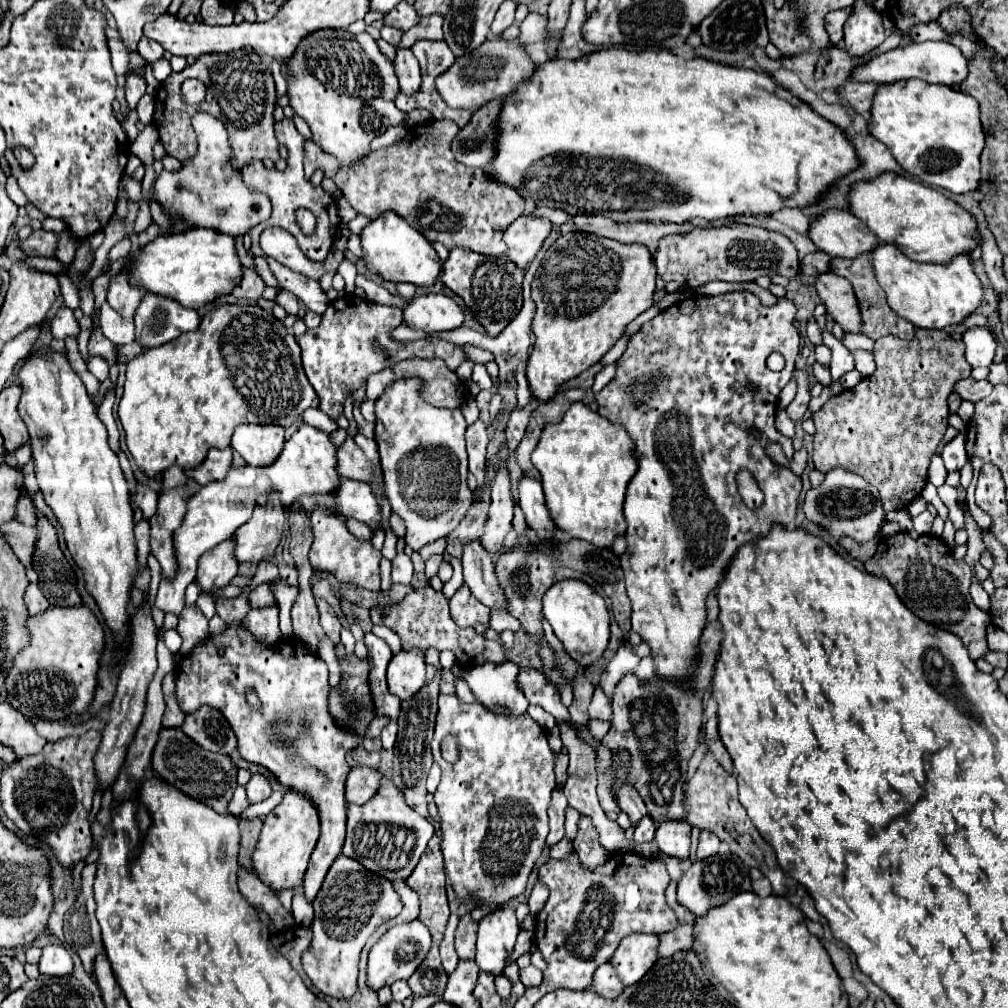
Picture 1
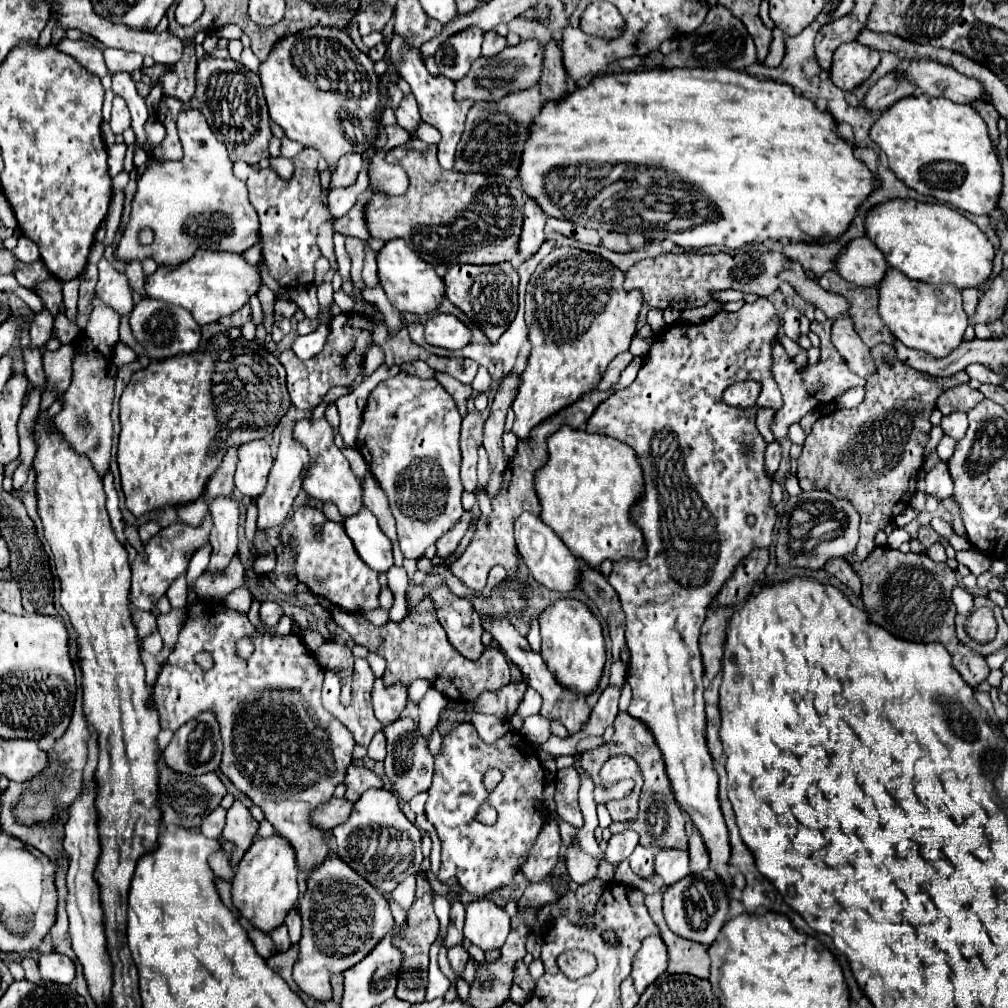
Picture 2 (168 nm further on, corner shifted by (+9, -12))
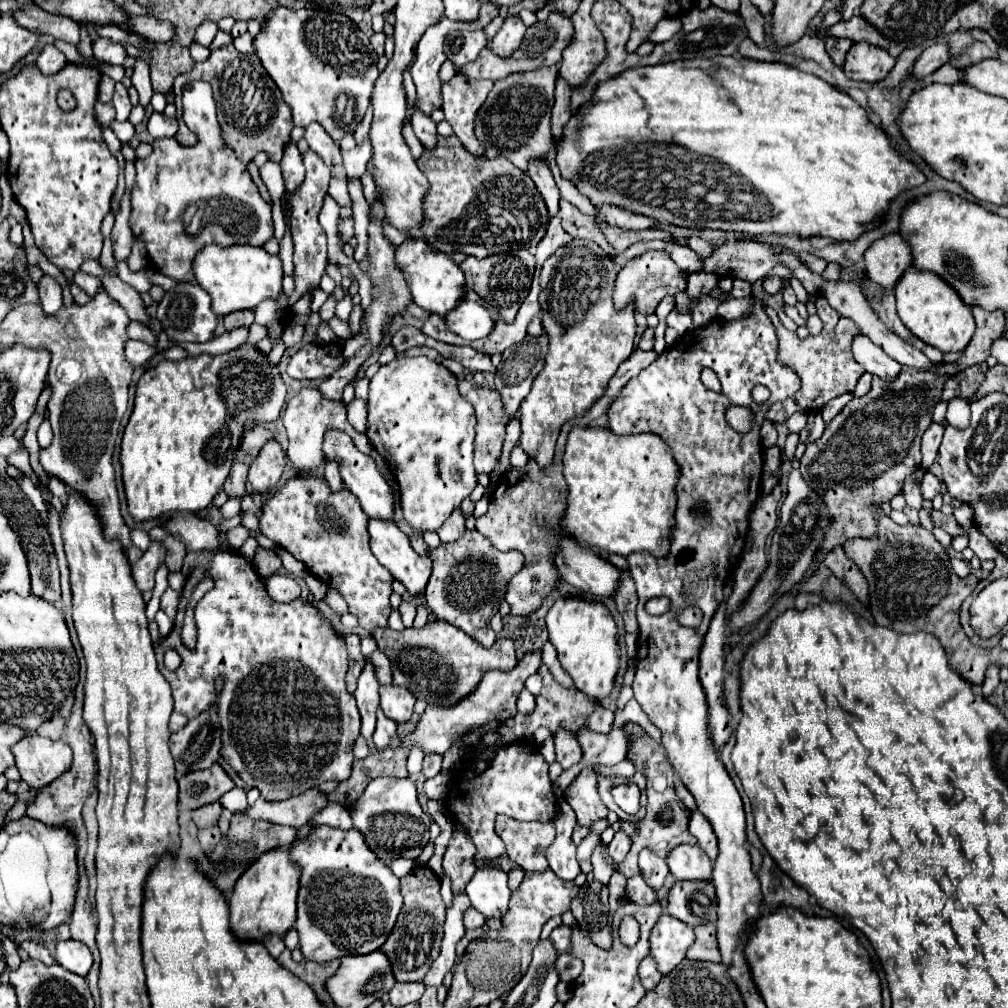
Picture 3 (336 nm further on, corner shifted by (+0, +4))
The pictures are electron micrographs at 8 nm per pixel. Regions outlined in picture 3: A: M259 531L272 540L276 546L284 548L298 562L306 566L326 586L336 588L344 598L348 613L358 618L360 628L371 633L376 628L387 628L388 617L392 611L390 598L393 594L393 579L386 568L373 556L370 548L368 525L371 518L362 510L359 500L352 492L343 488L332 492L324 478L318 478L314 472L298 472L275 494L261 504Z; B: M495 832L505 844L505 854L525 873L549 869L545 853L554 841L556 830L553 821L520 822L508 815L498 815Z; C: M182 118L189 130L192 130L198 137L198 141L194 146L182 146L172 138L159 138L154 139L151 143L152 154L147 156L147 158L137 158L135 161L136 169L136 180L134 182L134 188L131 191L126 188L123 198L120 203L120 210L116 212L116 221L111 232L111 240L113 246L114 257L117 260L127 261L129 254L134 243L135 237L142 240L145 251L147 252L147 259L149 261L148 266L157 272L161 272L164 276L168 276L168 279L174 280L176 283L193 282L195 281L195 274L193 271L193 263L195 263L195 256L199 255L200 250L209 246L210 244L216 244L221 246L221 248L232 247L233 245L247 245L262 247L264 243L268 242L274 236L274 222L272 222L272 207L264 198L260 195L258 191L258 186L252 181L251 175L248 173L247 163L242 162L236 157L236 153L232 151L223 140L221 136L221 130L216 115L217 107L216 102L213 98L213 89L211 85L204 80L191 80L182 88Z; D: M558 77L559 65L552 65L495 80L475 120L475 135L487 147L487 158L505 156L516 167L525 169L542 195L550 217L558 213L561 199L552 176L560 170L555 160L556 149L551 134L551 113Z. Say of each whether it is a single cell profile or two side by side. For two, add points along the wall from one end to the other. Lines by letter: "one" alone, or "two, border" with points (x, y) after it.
A: one
B: one
C: two, border (131, 191), (128, 226), (134, 237)
D: two, border (526, 169), (526, 165), (531, 159), (541, 157), (546, 160), (552, 174)

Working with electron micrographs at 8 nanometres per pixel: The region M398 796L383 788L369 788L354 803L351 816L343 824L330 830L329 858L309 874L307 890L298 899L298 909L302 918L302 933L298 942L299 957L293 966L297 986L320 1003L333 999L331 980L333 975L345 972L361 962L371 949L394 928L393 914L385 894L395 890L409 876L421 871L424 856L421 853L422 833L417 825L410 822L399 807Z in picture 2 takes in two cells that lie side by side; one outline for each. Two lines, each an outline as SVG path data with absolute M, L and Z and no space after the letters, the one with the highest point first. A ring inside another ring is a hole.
M369 788L363 792L361 798L354 803L351 816L343 824L330 830L331 838L336 841L336 855L345 864L350 865L359 876L377 888L383 895L395 890L401 882L409 876L417 875L421 871L424 856L421 853L422 833L417 825L410 822L399 807L398 796L383 788Z
M333 839L330 841L330 850L329 858L309 874L305 895L298 899L302 933L298 942L299 957L292 971L292 977L300 990L320 1003L330 1002L333 999L334 992L330 982L332 976L343 973L361 962L371 949L394 928L393 924L395 924L386 896L352 870L350 865L338 858L336 841Z

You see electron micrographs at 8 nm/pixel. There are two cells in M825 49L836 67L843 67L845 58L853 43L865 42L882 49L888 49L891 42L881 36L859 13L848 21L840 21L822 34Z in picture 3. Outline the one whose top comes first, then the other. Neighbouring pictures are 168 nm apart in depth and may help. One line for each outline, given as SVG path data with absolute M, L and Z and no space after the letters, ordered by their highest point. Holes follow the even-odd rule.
M856 13L848 21L840 21L831 26L827 32L822 34L822 38L833 36L833 39L848 39L852 43L865 42L882 49L888 49L891 42L881 36L859 13Z
M833 36L825 38L826 52L829 54L836 67L843 67L845 58L852 44L851 40L848 39L833 39Z

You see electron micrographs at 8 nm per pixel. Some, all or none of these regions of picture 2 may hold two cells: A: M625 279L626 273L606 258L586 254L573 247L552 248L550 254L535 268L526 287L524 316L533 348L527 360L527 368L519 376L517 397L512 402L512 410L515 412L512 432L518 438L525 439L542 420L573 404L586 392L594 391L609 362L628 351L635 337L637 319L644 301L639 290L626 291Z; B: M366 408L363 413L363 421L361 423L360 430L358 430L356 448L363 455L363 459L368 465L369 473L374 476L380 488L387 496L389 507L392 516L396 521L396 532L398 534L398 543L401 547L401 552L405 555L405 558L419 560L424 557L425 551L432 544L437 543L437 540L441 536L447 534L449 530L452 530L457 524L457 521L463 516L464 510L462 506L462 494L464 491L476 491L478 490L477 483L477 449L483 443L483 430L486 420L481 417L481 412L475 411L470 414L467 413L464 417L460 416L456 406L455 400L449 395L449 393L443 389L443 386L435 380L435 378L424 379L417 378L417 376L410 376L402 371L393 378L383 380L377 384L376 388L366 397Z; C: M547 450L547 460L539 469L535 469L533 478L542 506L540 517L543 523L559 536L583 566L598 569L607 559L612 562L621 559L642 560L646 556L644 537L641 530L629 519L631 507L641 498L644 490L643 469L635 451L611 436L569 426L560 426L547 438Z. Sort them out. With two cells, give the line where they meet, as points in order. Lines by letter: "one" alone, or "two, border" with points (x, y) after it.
A: one
B: two, border (462, 417), (459, 431), (459, 450), (461, 455), (459, 478), (464, 490)
C: one

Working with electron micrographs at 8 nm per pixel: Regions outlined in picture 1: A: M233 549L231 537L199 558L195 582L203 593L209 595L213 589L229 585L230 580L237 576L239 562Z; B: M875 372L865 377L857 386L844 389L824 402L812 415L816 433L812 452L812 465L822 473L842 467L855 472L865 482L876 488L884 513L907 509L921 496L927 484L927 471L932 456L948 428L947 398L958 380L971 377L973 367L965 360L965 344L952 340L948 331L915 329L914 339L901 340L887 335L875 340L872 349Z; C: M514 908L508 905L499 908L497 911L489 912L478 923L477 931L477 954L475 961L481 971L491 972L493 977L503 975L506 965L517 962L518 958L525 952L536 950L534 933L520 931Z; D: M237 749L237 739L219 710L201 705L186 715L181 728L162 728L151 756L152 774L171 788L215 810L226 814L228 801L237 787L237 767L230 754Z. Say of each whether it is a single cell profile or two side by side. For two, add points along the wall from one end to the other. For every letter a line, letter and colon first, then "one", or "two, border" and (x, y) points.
A: one
B: one
C: two, border (520, 931), (516, 936), (511, 952), (505, 959), (507, 964)
D: two, border (181, 728), (195, 743), (208, 751), (229, 755)

